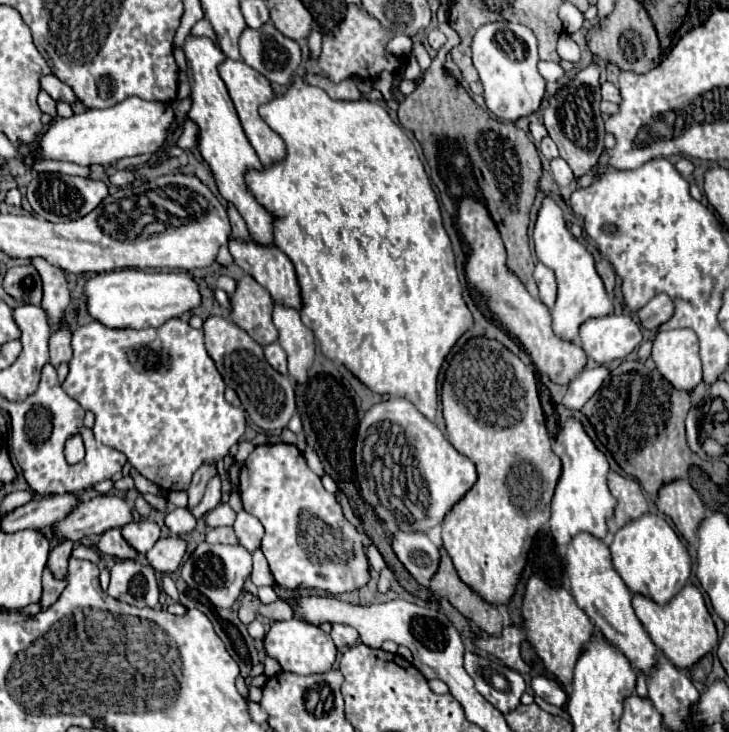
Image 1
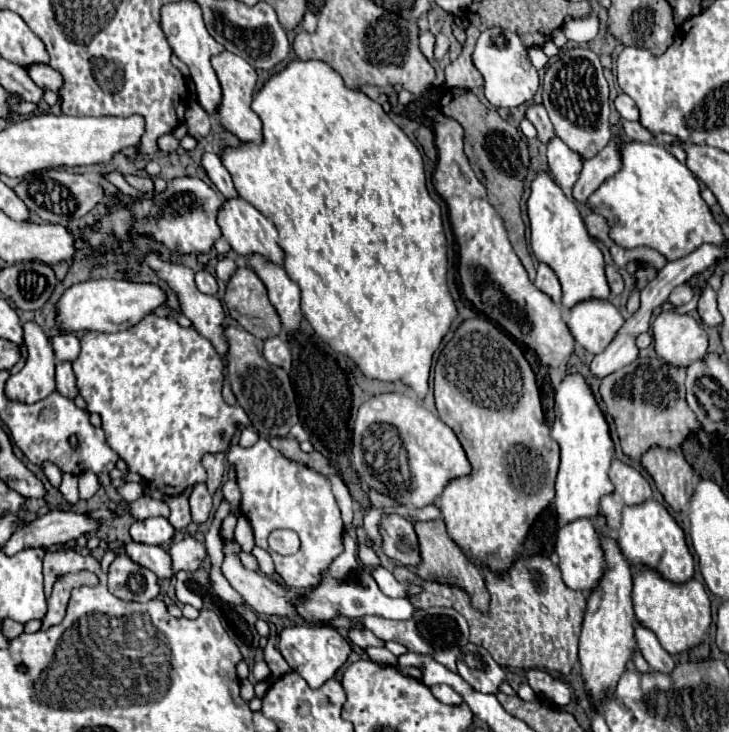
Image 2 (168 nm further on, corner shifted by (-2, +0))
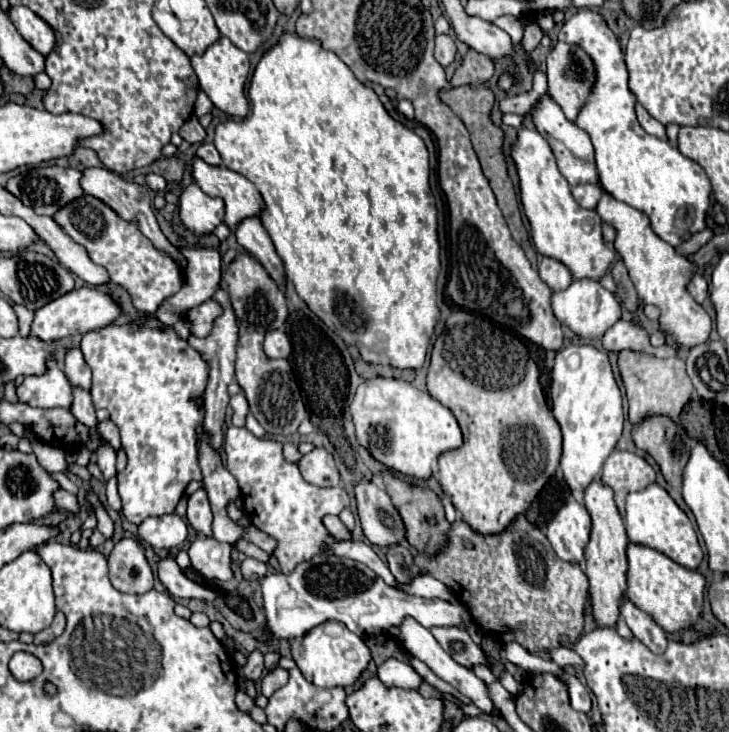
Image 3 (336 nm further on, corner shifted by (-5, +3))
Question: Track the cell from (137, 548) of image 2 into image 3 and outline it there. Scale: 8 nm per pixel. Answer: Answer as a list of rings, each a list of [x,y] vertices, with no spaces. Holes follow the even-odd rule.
[[[160,558],[158,560],[158,578],[166,586],[166,590],[176,598],[200,598],[200,600],[214,600],[216,592],[210,588],[204,588],[200,584],[194,584],[188,580],[182,570],[178,568],[174,558]]]

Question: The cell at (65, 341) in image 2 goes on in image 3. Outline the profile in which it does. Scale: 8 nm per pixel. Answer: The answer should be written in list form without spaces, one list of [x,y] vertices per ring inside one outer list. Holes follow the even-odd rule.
[[[68,348],[64,354],[64,374],[72,384],[90,390],[90,368],[80,352],[80,348]]]

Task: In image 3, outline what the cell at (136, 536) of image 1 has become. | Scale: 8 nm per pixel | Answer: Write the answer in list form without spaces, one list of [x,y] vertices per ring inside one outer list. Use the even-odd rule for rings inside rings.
[[[176,514],[152,516],[138,526],[138,538],[152,548],[174,548],[186,540],[186,522]]]

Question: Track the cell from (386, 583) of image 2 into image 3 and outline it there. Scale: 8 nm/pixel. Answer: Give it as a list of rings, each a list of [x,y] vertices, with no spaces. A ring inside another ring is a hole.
[[[230,426],[226,430],[224,438],[226,446],[226,468],[228,472],[238,480],[242,498],[244,498],[244,510],[248,514],[248,520],[262,530],[264,534],[270,534],[276,538],[278,546],[272,552],[284,574],[290,574],[300,562],[310,560],[314,556],[342,556],[350,560],[358,560],[372,568],[386,584],[398,586],[400,590],[412,594],[412,596],[424,596],[424,598],[440,598],[452,602],[452,592],[438,582],[432,576],[414,576],[408,584],[400,584],[392,572],[386,568],[386,564],[378,558],[378,554],[364,542],[338,542],[324,526],[322,518],[326,514],[340,514],[348,506],[348,494],[346,490],[338,486],[314,486],[306,482],[298,470],[296,464],[286,462],[282,456],[282,444],[278,440],[266,440],[256,438],[246,428]]]

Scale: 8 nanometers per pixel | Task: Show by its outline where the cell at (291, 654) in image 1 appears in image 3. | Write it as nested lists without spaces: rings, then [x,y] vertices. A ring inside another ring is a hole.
[[[328,620],[312,628],[304,636],[290,638],[290,652],[304,678],[320,688],[354,684],[370,662],[370,650],[366,648],[364,640],[336,620]]]

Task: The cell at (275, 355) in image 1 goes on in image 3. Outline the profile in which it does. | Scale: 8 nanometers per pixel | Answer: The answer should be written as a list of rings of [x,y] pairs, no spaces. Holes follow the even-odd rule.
[[[274,330],[266,334],[264,352],[268,358],[288,358],[292,352],[292,344],[282,330]]]

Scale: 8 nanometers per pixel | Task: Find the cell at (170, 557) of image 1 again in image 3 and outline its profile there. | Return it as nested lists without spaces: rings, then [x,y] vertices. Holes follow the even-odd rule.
[[[198,536],[188,548],[188,556],[192,566],[208,580],[216,578],[224,582],[232,578],[232,558],[228,544],[222,544],[210,536]]]

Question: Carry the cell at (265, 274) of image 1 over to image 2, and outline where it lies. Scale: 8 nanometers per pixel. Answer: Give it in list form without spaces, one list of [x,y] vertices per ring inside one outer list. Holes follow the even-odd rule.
[[[235,197],[235,199],[225,199],[223,207],[219,209],[219,227],[223,231],[223,237],[227,239],[227,243],[243,257],[251,255],[251,253],[259,253],[265,255],[267,259],[271,259],[277,265],[283,265],[283,251],[277,245],[277,231],[275,225],[259,211],[255,209],[251,203],[247,203],[243,197]]]

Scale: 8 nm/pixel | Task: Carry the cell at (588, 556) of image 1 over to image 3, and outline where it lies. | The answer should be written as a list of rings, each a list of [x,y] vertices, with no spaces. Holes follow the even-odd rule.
[[[578,502],[564,504],[548,522],[546,538],[550,540],[556,556],[570,564],[584,562],[584,548],[590,540],[590,514]]]

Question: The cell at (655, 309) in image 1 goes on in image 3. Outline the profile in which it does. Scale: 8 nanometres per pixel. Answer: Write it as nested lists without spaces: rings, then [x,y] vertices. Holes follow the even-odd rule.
[[[694,274],[694,278],[688,282],[688,292],[690,292],[690,296],[696,300],[696,302],[704,302],[704,298],[706,298],[706,294],[708,294],[708,284],[706,284],[706,280],[702,278],[702,274]]]

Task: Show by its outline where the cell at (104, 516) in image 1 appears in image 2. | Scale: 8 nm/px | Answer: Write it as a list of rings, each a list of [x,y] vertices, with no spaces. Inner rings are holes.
[[[55,509],[19,527],[19,531],[15,531],[15,535],[11,535],[7,543],[3,543],[1,551],[5,555],[15,555],[29,547],[49,549],[55,545],[65,545],[67,541],[87,535],[95,529],[97,523],[87,513]]]

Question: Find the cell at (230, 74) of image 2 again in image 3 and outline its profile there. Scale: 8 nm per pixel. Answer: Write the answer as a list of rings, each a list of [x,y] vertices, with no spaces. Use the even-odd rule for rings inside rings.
[[[222,36],[202,56],[192,56],[190,60],[192,60],[192,68],[198,76],[200,88],[208,94],[208,98],[212,100],[212,104],[218,110],[222,110],[230,116],[238,116],[238,118],[246,118],[250,114],[250,104],[244,94],[244,86],[246,86],[246,80],[250,74],[250,60],[248,60],[246,52],[242,52],[228,38]]]

